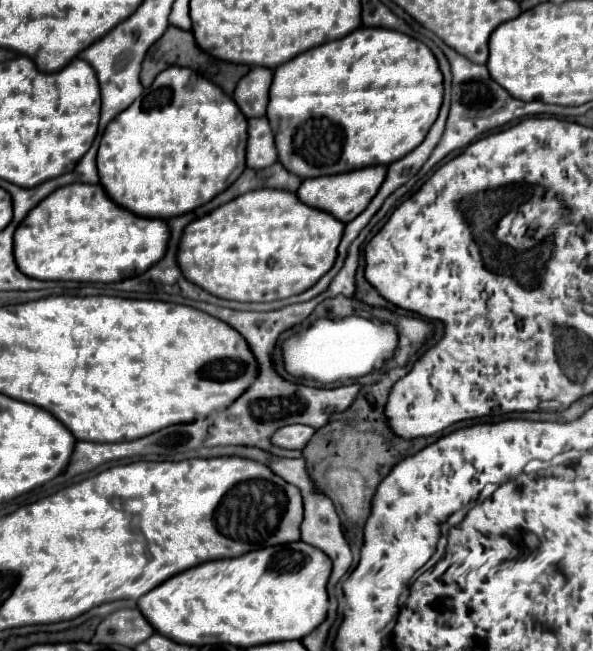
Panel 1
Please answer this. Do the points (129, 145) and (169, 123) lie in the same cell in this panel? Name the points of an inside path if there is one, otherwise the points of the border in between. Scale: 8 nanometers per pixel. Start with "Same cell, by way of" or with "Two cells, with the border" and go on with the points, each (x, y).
Same cell, by way of (127, 138)

